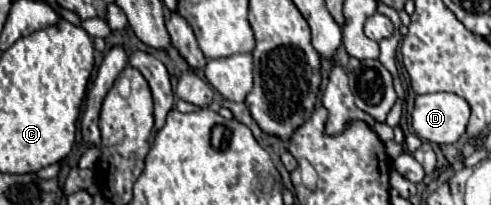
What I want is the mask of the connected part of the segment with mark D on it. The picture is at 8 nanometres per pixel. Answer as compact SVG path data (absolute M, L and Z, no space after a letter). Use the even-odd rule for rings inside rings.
M452 93L418 95L412 111L412 127L424 141L448 145L466 133L470 107L466 99Z

